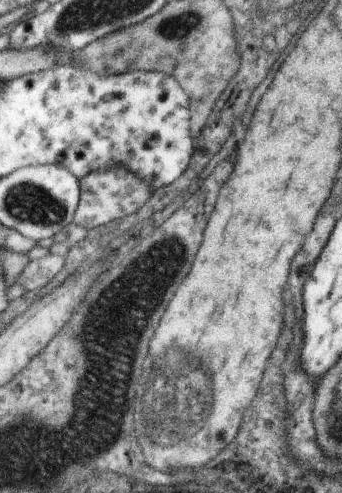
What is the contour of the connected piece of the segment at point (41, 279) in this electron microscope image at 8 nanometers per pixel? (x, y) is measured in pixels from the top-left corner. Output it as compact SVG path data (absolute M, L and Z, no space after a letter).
M58 255L34 259L25 266L17 283L28 289L40 288L50 282L65 263L66 258Z

